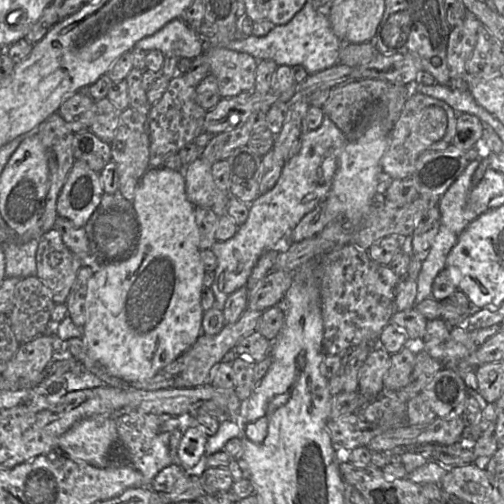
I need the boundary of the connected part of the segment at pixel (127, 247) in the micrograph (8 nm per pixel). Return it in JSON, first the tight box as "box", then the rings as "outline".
{"box":[84,193,139,264],"outline":[[[104,193],[99,207],[84,226],[89,244],[89,261],[95,264],[110,264],[127,259],[135,251],[139,226],[132,201],[120,193]]]}

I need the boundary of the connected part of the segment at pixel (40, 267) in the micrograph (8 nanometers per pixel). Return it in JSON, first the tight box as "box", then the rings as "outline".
{"box":[36,228,83,304],"outline":[[[51,228],[40,235],[36,251],[36,277],[48,288],[55,304],[66,303],[83,260]]]}

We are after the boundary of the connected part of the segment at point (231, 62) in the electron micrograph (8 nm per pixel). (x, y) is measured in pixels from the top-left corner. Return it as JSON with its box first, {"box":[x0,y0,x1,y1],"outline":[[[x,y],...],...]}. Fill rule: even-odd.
{"box":[204,47,258,98],"outline":[[[209,47],[204,55],[210,66],[210,74],[218,81],[222,98],[253,91],[258,60],[252,55],[224,47]]]}

